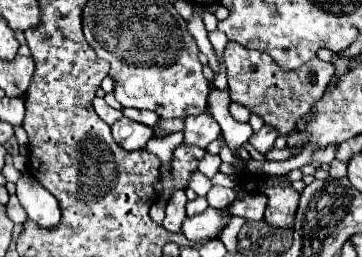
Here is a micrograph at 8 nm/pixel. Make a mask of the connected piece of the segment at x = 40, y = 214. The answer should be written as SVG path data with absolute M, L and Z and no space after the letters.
M24 174L18 178L16 196L28 218L34 220L40 228L54 228L60 222L60 208L56 198L44 186L40 186L34 176Z

